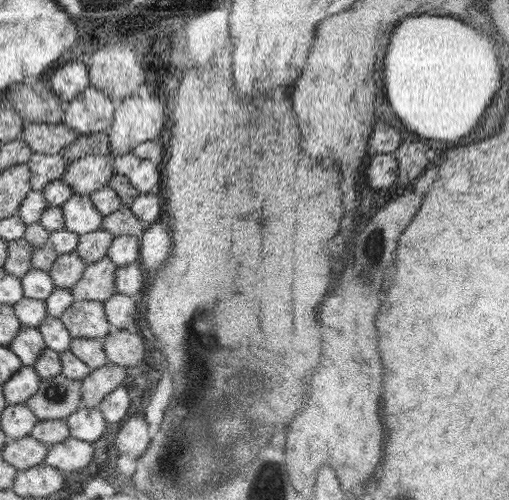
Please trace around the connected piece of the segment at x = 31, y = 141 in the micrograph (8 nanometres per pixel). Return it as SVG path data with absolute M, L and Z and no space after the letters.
M26 122L20 138L29 144L34 153L57 154L68 144L76 143L80 137L77 131L60 123Z

